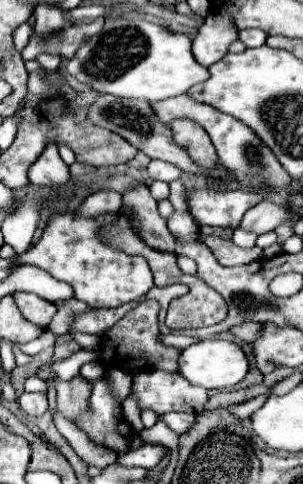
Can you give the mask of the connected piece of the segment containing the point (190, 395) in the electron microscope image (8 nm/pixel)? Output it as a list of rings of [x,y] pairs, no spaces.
[[[141,370],[133,376],[133,390],[139,406],[151,408],[155,414],[193,412],[201,414],[207,404],[207,390],[191,386],[183,376],[165,370]]]

